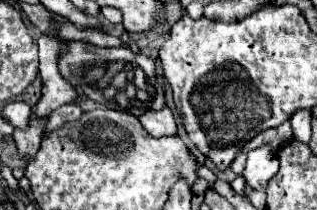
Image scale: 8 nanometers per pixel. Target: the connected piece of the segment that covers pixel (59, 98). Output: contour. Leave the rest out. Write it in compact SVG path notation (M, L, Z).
M39 37L39 73L43 79L43 97L35 105L35 111L45 117L65 103L75 101L75 89L59 75L57 69L57 37Z

